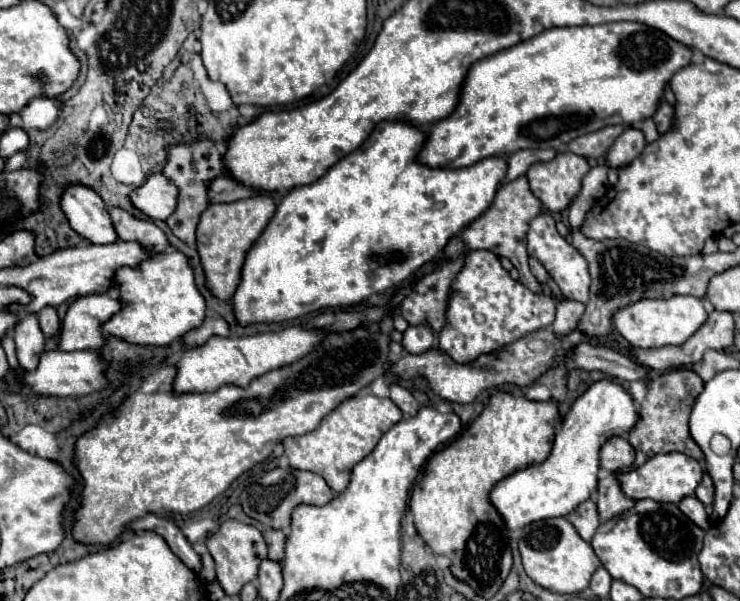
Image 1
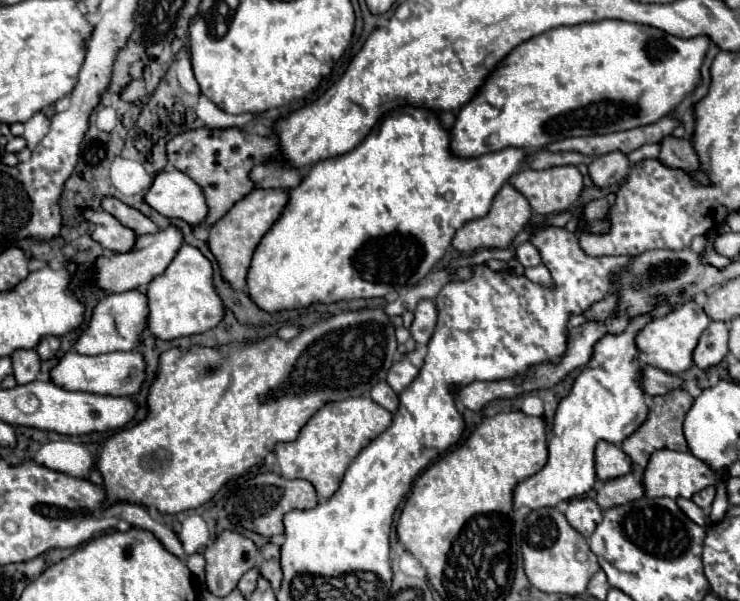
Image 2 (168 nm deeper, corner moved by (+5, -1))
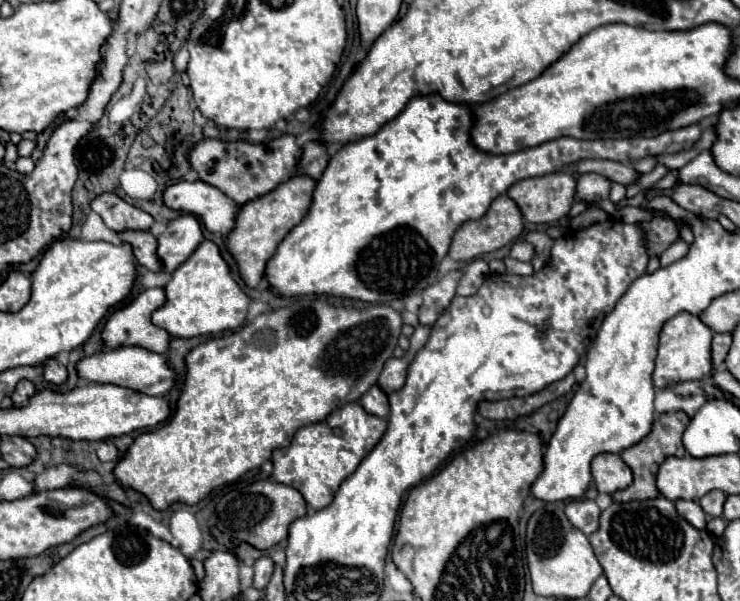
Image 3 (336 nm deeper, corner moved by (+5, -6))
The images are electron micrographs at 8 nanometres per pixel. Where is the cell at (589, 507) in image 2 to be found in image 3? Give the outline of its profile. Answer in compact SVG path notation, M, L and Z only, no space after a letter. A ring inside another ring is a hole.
M575 499L571 503L567 503L565 507L565 515L567 519L577 527L581 529L585 535L591 535L597 531L599 527L599 507L595 501L589 501L589 499Z

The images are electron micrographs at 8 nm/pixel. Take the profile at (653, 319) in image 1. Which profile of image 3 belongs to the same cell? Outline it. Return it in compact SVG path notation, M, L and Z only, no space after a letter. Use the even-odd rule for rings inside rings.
M679 313L671 321L667 321L659 333L659 351L655 359L655 373L653 383L657 389L667 387L675 381L689 381L689 379L703 379L711 373L711 337L713 331L697 317L689 313Z

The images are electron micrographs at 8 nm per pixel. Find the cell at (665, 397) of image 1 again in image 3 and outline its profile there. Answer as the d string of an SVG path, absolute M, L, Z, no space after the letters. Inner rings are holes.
M671 411L671 413L663 413L663 415L657 415L655 423L653 423L653 429L651 433L641 439L637 445L621 451L621 459L631 467L633 471L633 483L627 487L627 489L621 489L621 491L615 491L611 497L615 503L627 503L627 501L643 501L643 499L655 499L659 495L657 487L655 487L655 475L657 475L657 469L659 465L663 463L665 457L669 455L677 455L677 457L683 457L685 455L685 447L683 447L683 431L687 429L689 425L689 415L685 411Z

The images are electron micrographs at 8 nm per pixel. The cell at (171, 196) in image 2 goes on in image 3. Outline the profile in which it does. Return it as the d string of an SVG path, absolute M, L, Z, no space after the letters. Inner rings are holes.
M179 181L163 191L163 203L173 211L183 211L201 219L209 233L227 235L233 229L237 205L217 187L203 181Z

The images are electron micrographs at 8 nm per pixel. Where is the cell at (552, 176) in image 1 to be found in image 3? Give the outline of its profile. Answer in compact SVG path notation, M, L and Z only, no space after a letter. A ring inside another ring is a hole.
M549 173L529 177L509 187L507 195L519 205L531 223L557 223L571 211L575 199L575 179L571 173Z

